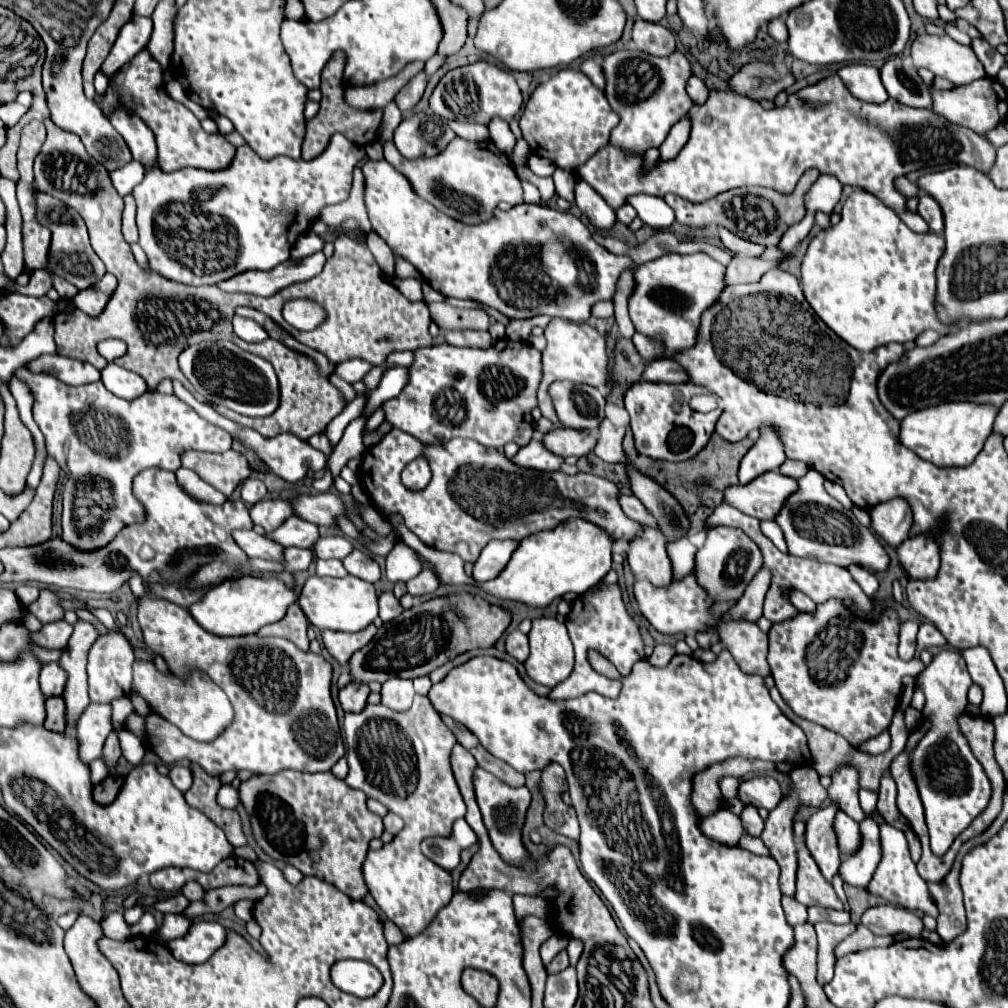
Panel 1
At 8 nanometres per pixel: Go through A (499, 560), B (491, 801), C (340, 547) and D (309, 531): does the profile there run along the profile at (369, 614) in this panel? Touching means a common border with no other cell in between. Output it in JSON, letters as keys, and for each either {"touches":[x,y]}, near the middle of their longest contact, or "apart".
{"A":"apart","B":"apart","C":"apart","D":"apart"}

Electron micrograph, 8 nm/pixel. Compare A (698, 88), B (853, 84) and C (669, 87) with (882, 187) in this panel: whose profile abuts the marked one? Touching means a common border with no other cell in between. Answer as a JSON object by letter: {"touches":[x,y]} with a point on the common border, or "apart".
{"A":{"touches":[705,101]},"B":{"touches":[856,96]},"C":{"touches":[625,149]}}

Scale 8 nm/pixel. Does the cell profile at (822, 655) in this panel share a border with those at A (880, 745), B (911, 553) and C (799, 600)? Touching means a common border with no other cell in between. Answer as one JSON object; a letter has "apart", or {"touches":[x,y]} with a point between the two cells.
{"A":{"touches":[873,737]},"B":"apart","C":{"touches":[809,611]}}

